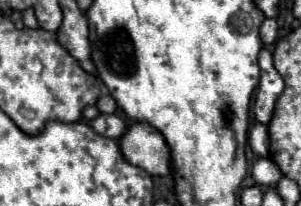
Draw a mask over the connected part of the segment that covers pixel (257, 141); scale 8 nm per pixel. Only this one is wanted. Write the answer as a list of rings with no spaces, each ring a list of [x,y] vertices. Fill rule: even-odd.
[[[256,123],[249,132],[249,145],[254,155],[268,157],[268,129],[262,123]]]

